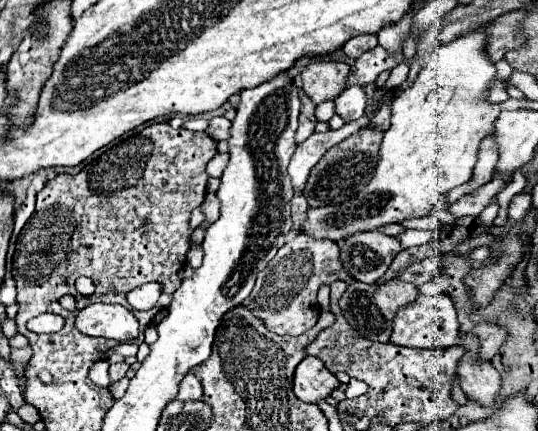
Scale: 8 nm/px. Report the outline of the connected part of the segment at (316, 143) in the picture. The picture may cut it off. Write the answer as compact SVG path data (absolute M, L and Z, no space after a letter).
M364 114L360 120L356 122L350 122L350 124L344 124L340 130L328 130L324 134L312 134L304 144L298 144L292 160L290 160L290 166L288 166L288 174L294 182L294 188L304 188L306 180L308 180L308 172L310 168L320 160L320 156L340 144L342 140L346 140L348 136L352 136L354 132L358 132L362 126L366 126L370 122L372 116Z

